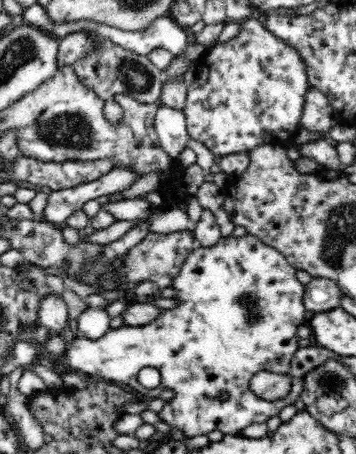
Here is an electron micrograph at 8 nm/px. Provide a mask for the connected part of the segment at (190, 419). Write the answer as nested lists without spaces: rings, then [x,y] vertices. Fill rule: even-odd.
[[[233,234],[228,235],[227,237],[221,236],[219,241],[217,241],[215,245],[211,245],[211,247],[197,245],[195,251],[189,253],[189,257],[185,259],[184,265],[181,265],[177,277],[175,277],[173,283],[171,283],[171,289],[175,292],[175,296],[172,299],[175,299],[177,305],[171,307],[171,309],[161,309],[159,315],[157,315],[151,323],[147,323],[147,325],[138,327],[121,326],[117,329],[110,329],[105,335],[94,340],[81,336],[73,336],[72,340],[69,341],[68,348],[61,356],[63,362],[61,371],[65,372],[72,370],[81,373],[81,375],[84,374],[85,376],[98,375],[99,377],[109,380],[111,383],[122,385],[124,388],[137,393],[144,399],[161,399],[164,390],[173,390],[173,397],[171,397],[169,401],[163,401],[162,408],[156,412],[156,415],[160,421],[164,421],[167,425],[179,429],[186,438],[197,437],[197,435],[207,435],[208,433],[211,433],[211,431],[215,431],[215,429],[217,429],[217,431],[222,431],[224,435],[242,435],[243,429],[249,427],[249,425],[253,425],[253,423],[267,423],[271,417],[278,417],[279,413],[281,413],[285,407],[293,405],[295,401],[301,398],[304,391],[304,383],[301,378],[294,378],[290,396],[279,401],[261,400],[259,397],[255,396],[250,389],[252,376],[258,371],[290,373],[293,355],[295,355],[300,348],[300,337],[297,334],[298,329],[301,326],[308,325],[311,315],[305,308],[303,302],[305,286],[297,279],[296,269],[287,262],[287,259],[277,251],[277,249],[267,246],[263,241],[260,241],[259,238],[251,234],[239,237],[233,236]],[[143,367],[156,367],[160,371],[162,379],[161,384],[158,387],[155,387],[155,389],[145,389],[145,387],[142,387],[138,383],[137,373],[139,373]]]

